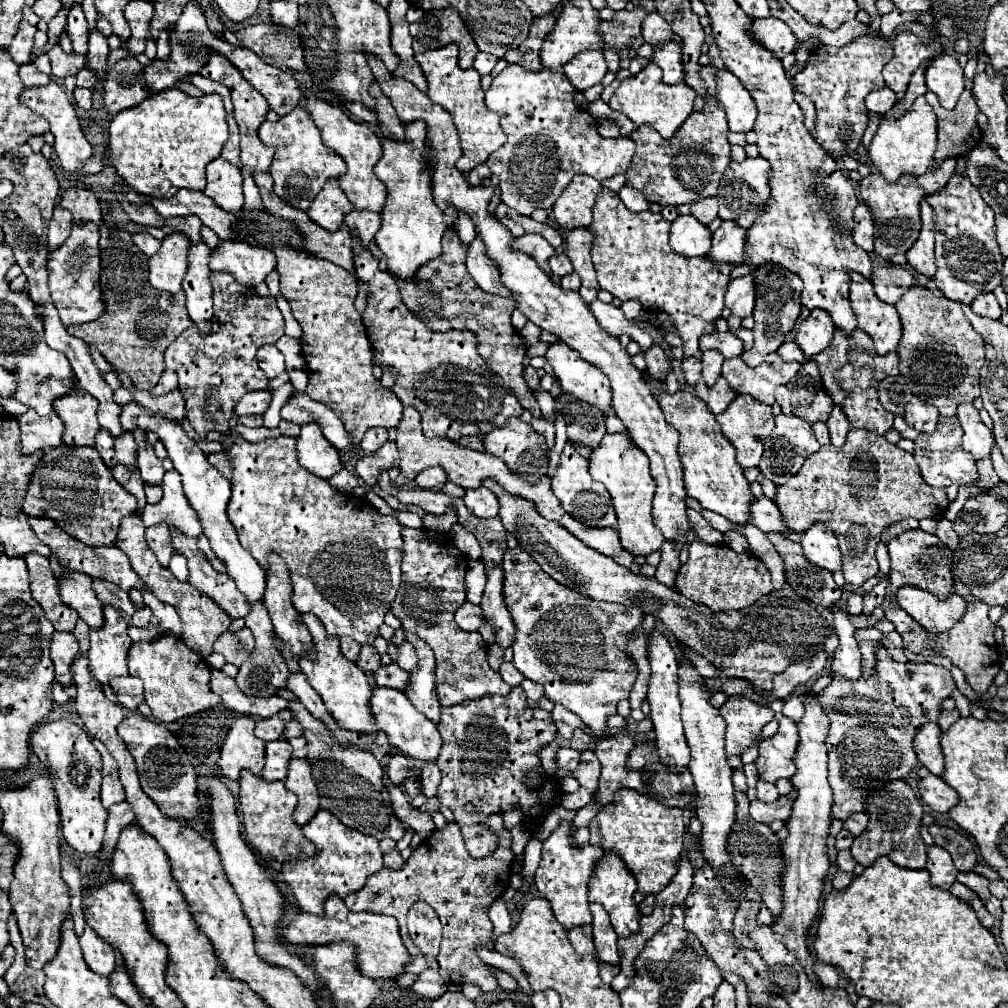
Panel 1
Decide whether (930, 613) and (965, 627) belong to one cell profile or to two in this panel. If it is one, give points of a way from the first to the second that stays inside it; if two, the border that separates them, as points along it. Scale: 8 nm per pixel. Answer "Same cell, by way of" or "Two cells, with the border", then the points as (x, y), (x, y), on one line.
Two cells, with the border (898, 607), (905, 610), (924, 628), (936, 632), (945, 632), (960, 620), (966, 611), (967, 603)

